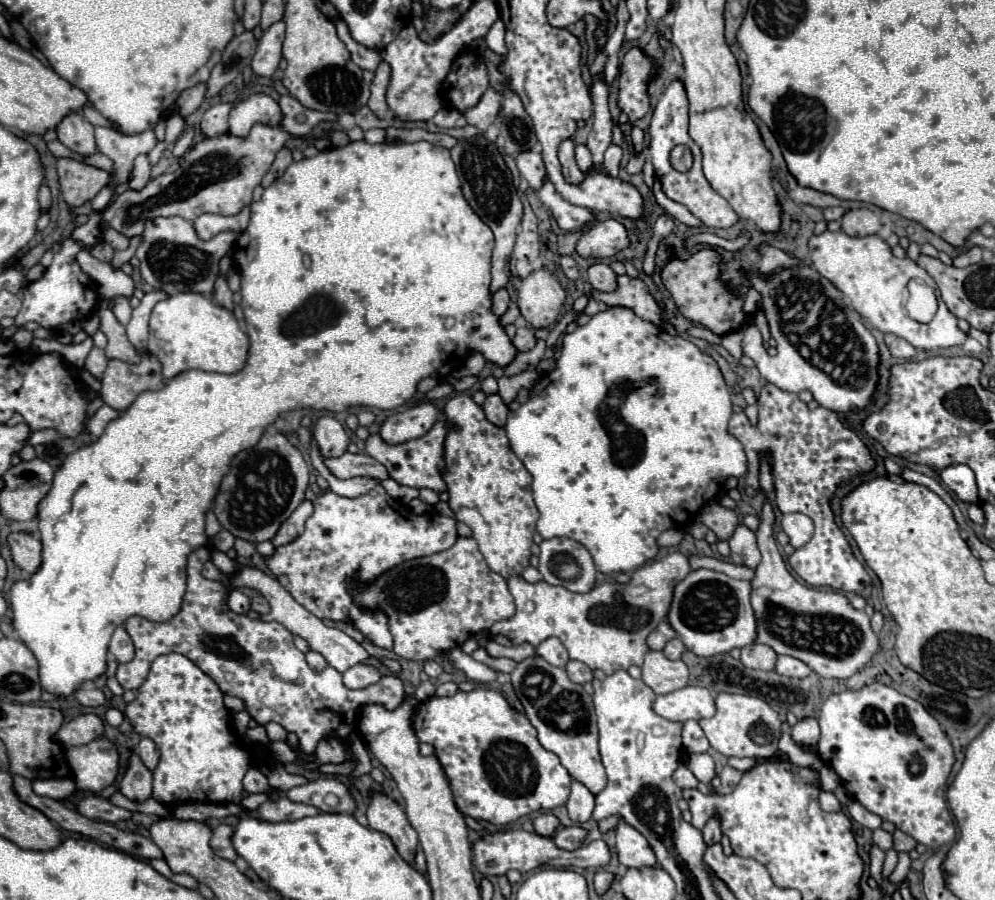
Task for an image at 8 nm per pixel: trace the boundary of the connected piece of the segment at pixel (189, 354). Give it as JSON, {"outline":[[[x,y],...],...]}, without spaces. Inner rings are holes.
{"outline":[[[179,292],[159,302],[151,312],[149,332],[149,350],[161,360],[165,382],[191,368],[223,374],[239,372],[249,352],[249,338],[239,328],[233,312],[199,292]]]}

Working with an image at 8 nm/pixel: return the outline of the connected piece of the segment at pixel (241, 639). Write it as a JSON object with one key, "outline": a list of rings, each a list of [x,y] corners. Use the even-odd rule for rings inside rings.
{"outline":[[[205,546],[189,556],[187,594],[177,616],[161,624],[139,616],[131,616],[125,622],[125,630],[135,644],[135,658],[119,664],[115,674],[125,690],[135,690],[145,682],[149,666],[157,656],[169,652],[183,654],[211,676],[223,694],[241,698],[253,720],[259,724],[277,722],[287,732],[295,732],[303,754],[313,754],[325,736],[347,740],[355,730],[357,710],[367,704],[379,704],[387,710],[401,706],[405,690],[399,676],[387,674],[373,686],[349,690],[335,668],[327,666],[323,672],[313,672],[305,662],[305,654],[293,646],[293,634],[283,624],[251,620],[229,612],[225,586],[201,576],[201,568],[209,558],[211,552]]]}

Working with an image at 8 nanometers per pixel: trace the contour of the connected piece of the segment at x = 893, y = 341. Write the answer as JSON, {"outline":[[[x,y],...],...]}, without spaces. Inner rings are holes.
{"outline":[[[885,334],[885,344],[887,344],[889,352],[897,358],[913,358],[917,354],[917,350],[907,340],[903,340],[895,334]]]}

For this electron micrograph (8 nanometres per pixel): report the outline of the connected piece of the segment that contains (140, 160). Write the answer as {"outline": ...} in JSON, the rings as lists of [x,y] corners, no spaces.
{"outline":[[[137,156],[133,178],[131,178],[129,186],[131,188],[143,188],[147,184],[147,180],[149,180],[149,174],[151,174],[151,166],[149,166],[147,156]]]}

